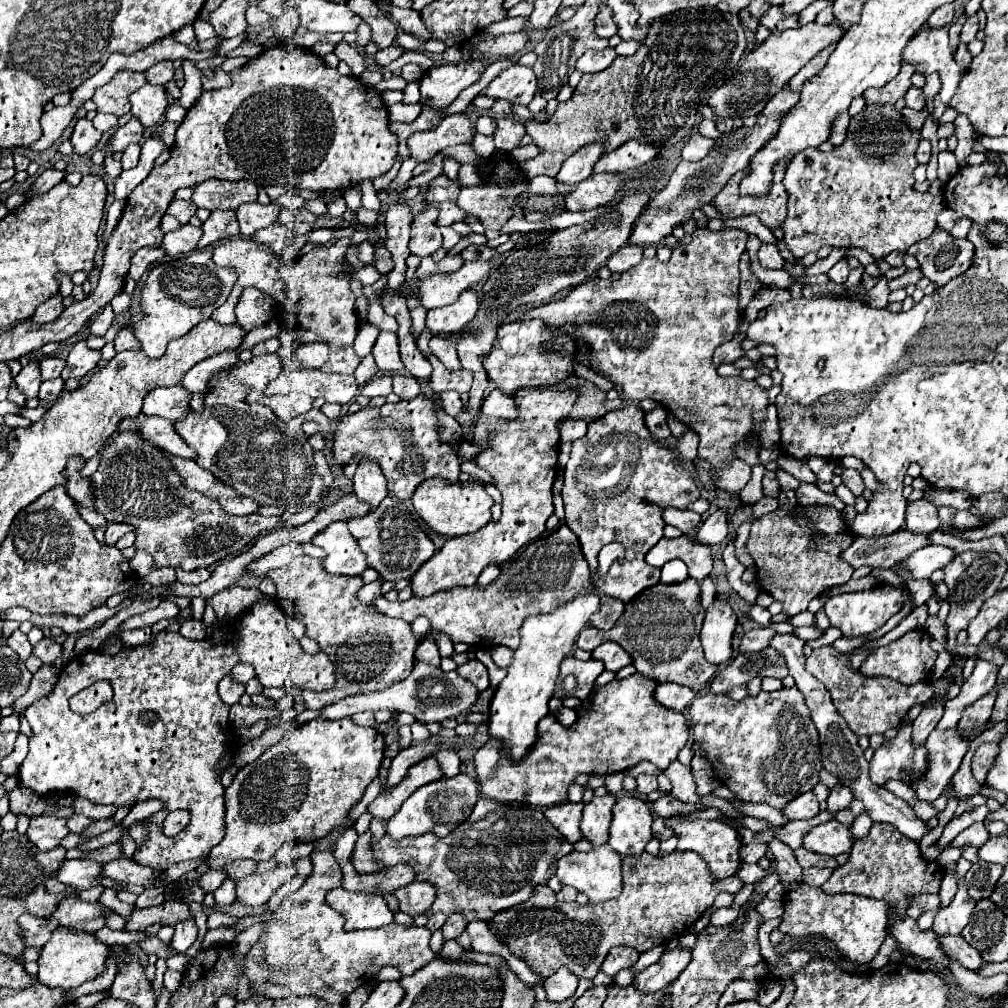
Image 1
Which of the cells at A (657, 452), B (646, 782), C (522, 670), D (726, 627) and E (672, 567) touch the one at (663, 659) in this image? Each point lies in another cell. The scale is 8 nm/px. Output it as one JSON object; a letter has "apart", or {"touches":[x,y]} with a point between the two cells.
{"A":{"touches":[641,592]},"B":"apart","C":{"touches":[580,631]},"D":{"touches":[701,644]},"E":{"touches":[673,583]}}

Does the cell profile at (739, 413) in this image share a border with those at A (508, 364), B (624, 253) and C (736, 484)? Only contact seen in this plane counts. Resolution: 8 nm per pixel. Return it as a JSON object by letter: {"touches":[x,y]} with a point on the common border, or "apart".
{"A":{"touches":[550,330]},"B":{"touches":[634,265]},"C":{"touches":[725,466]}}

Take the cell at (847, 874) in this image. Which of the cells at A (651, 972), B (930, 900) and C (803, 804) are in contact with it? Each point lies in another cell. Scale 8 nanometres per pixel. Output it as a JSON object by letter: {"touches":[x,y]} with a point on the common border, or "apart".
{"A":"apart","B":{"touches":[919,895]},"C":"apart"}

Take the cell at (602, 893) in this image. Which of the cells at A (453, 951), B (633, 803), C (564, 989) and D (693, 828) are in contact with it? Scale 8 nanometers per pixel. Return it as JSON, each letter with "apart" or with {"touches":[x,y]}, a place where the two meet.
{"A":"apart","B":{"touches":[614,850]},"C":"apart","D":"apart"}

